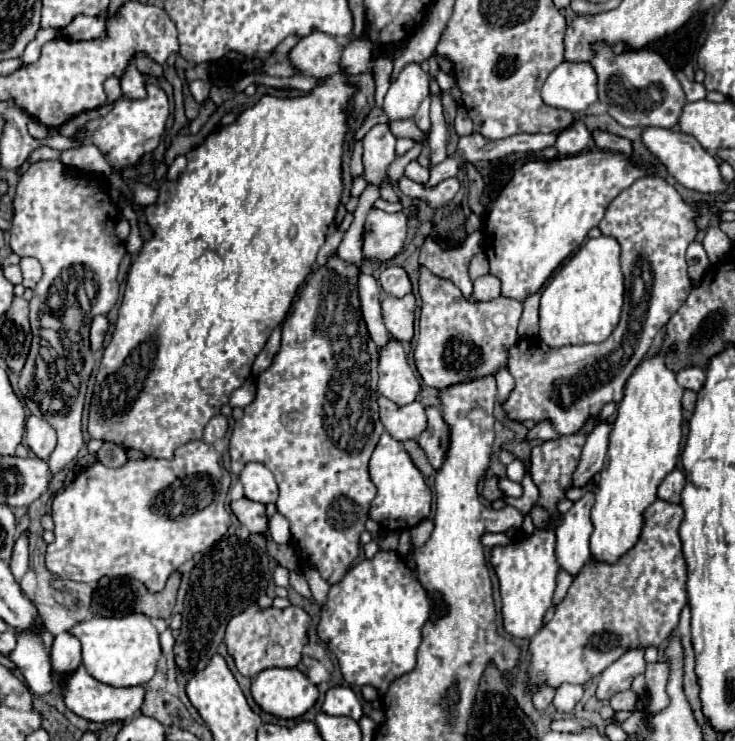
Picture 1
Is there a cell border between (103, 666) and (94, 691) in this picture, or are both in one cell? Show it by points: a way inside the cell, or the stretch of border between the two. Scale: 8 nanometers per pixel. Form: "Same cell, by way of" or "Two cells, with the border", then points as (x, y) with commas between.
Two cells, with the border (82, 665), (84, 665), (90, 676), (110, 686), (128, 687), (145, 685)

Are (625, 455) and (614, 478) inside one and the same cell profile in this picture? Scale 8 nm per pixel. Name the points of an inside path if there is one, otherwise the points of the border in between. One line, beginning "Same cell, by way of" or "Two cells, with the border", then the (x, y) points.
Same cell, by way of (619, 466)

